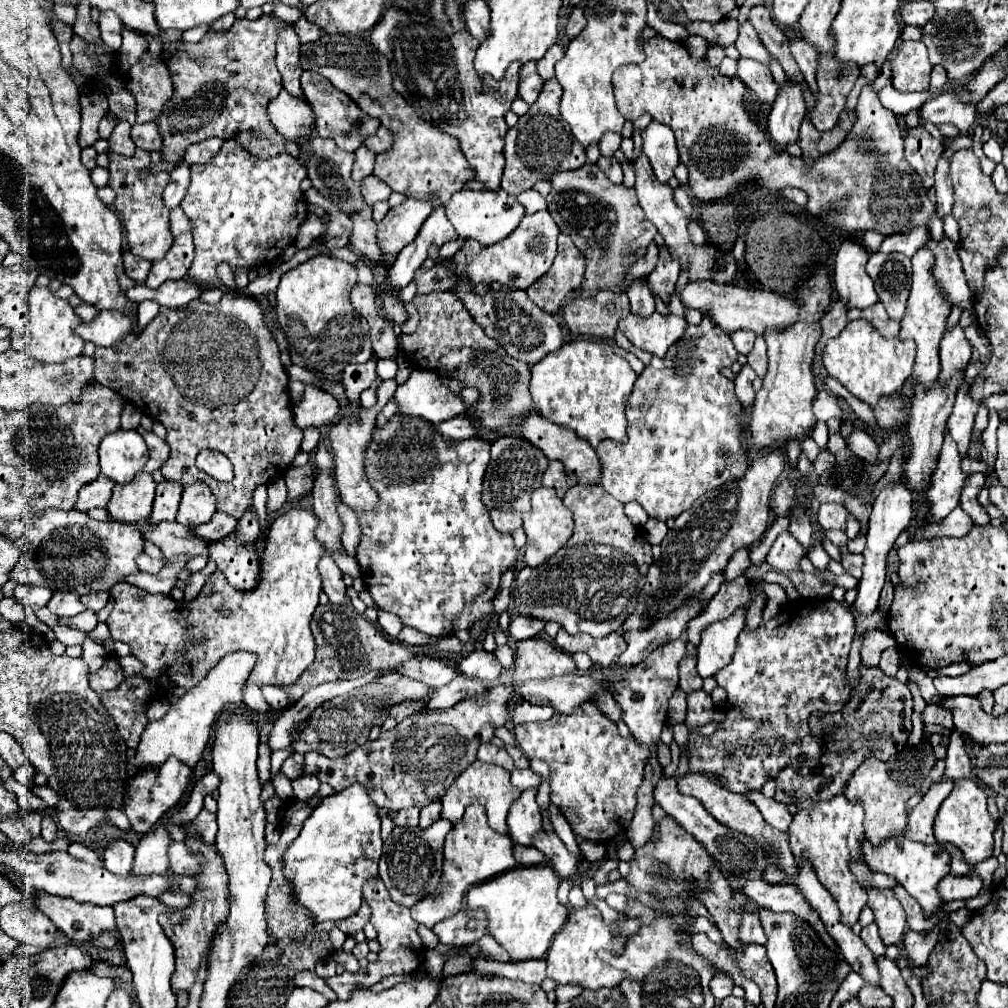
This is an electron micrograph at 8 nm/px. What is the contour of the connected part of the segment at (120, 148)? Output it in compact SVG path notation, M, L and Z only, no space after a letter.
M122 119L122 121L114 127L114 131L112 131L110 139L108 139L110 151L120 153L120 155L126 155L126 157L130 157L130 155L136 151L134 141L130 139L130 129L132 129L132 127L130 127L130 123L128 123L126 119Z

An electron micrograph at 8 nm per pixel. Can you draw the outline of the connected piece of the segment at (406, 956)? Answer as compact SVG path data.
M380 879L372 881L372 885L364 885L364 901L372 907L370 921L378 931L378 943L382 945L382 949L378 953L378 963L370 963L368 969L360 969L358 973L342 973L342 975L334 975L334 977L326 979L326 985L334 989L338 999L348 999L350 991L352 991L352 985L368 985L368 987L372 987L382 977L414 973L424 963L424 947L422 947L420 937L416 933L418 925L410 917L410 909L408 907L400 907L398 903L394 903L388 897L388 889L384 887L384 883Z

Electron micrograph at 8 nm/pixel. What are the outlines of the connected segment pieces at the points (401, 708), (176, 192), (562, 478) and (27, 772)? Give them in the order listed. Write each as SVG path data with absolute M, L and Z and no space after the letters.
M402 701L402 703L398 703L398 705L394 705L394 719L400 723L404 717L408 717L410 713L416 713L416 711L420 711L424 707L424 703L422 701Z
M182 163L170 173L170 183L164 189L164 205L170 211L182 203L182 199L188 191L188 185L190 185L190 171L188 171L188 165Z
M550 461L548 463L548 467L542 475L542 485L556 489L560 499L564 497L564 493L568 491L568 479L566 479L566 473L564 473L564 467L560 465L560 461Z
M32 763L22 765L18 771L14 771L14 779L28 789L34 787L34 775L36 775L36 769L32 769Z

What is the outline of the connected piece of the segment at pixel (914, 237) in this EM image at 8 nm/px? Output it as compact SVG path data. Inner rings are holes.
M912 229L912 231L908 231L908 233L888 235L888 237L882 241L880 251L882 251L882 253L900 251L900 253L912 257L920 247L924 247L924 241L928 241L928 229Z

